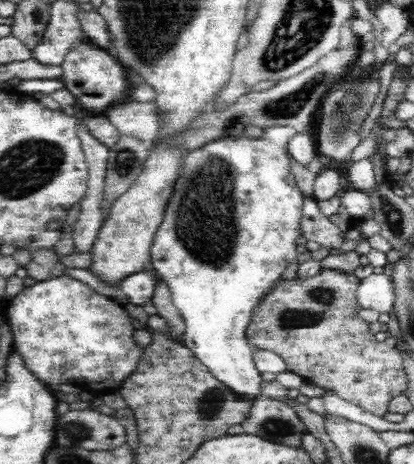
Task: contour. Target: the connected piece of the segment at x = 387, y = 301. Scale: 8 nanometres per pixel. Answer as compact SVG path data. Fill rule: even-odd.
M372 274L360 281L355 290L356 301L362 309L388 313L393 310L396 296L392 292L392 285L382 274Z

